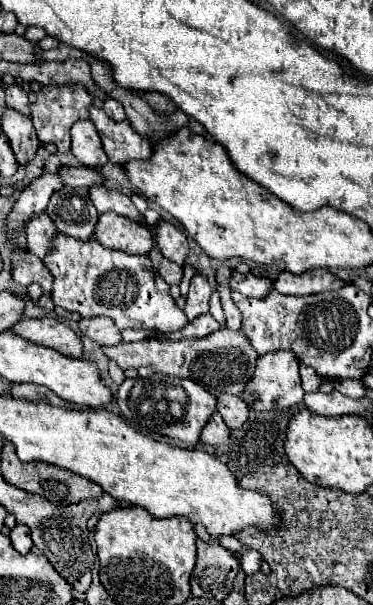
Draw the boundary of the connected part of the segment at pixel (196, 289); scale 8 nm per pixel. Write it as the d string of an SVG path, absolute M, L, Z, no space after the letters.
M195 276L191 280L191 288L187 294L187 304L185 304L185 314L189 320L197 318L199 314L209 312L209 296L211 296L211 286L205 276Z

